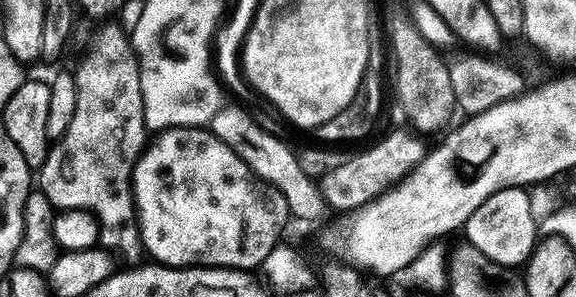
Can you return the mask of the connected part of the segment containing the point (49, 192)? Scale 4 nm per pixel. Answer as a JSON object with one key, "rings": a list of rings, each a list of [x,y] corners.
{"rings":[[[105,21],[93,35],[81,64],[75,67],[77,96],[75,97],[75,117],[67,125],[65,134],[49,148],[47,161],[39,169],[40,190],[52,201],[54,208],[70,211],[83,209],[97,216],[106,232],[121,231],[135,219],[131,174],[133,164],[141,155],[147,143],[145,126],[145,106],[139,81],[137,54],[133,51],[130,36],[121,28],[120,22]]]}

